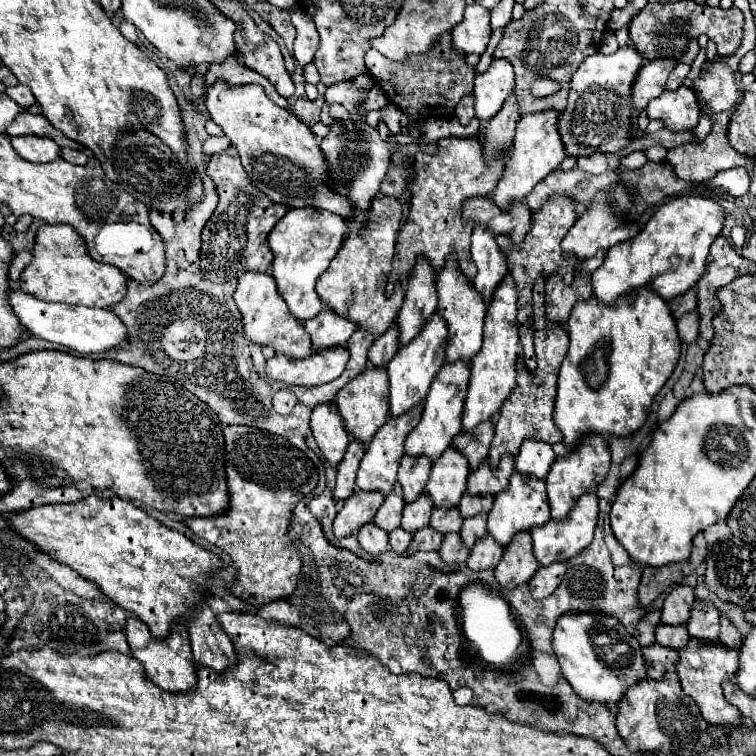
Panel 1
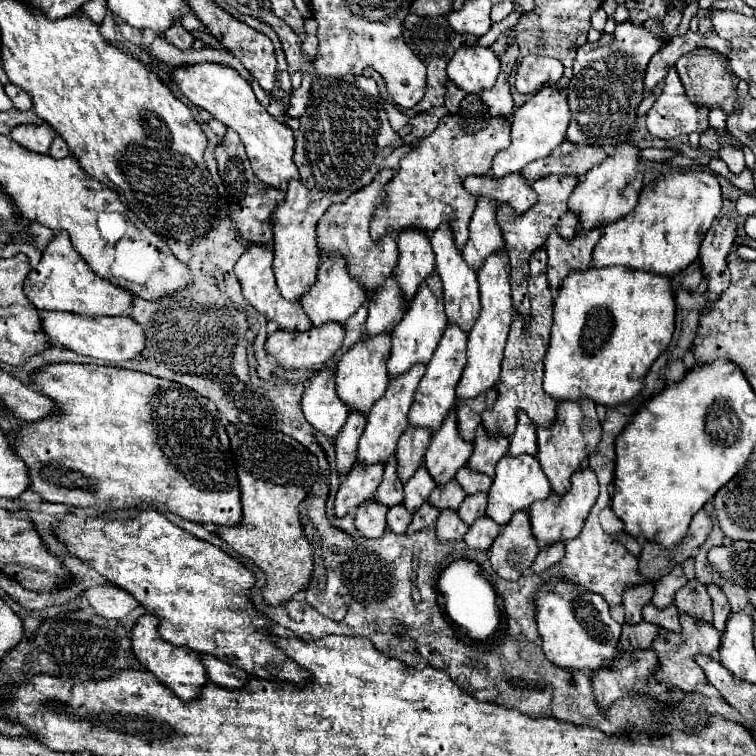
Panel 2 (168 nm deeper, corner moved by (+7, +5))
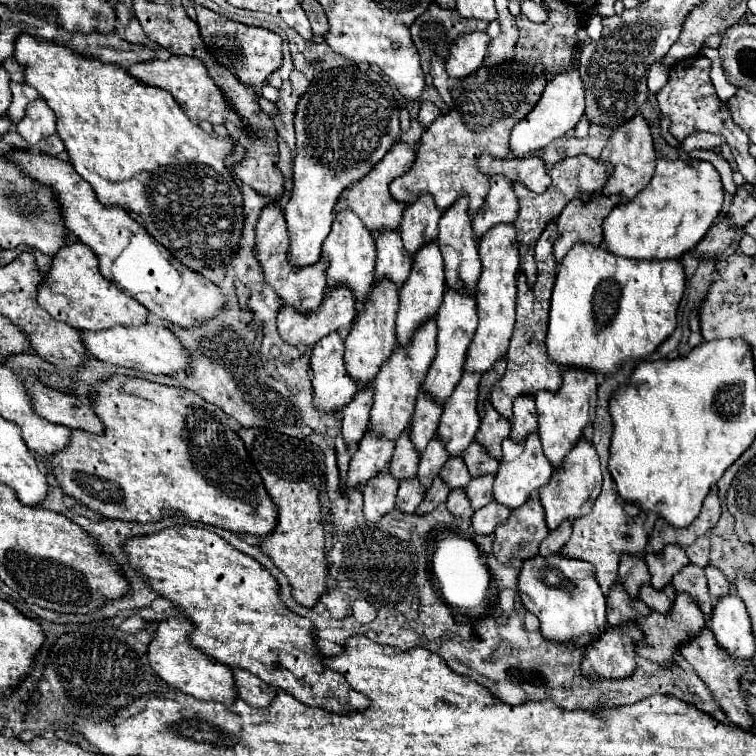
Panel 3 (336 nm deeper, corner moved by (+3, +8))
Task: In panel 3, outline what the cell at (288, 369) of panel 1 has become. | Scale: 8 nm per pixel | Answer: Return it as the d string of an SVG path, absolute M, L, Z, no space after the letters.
M338 287L338 289L332 289L324 297L322 305L312 315L296 313L292 307L282 307L280 313L278 313L278 333L290 345L308 345L308 347L312 347L322 337L330 335L332 331L340 331L342 327L350 327L352 321L354 321L354 317L356 317L356 303L354 303L350 291L346 287Z

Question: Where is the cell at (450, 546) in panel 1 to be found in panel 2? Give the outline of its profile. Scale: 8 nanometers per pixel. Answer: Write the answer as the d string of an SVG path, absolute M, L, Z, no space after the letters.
M444 510L444 512L440 512L438 522L436 522L436 534L438 534L438 538L442 542L460 540L466 532L468 532L468 526L460 520L460 516L458 516L456 510Z

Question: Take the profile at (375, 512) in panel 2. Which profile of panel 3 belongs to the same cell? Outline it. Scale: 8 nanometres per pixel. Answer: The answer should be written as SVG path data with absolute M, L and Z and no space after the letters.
M380 473L372 477L362 493L364 493L364 517L368 521L380 521L386 513L394 509L394 499L398 491L398 481L390 477L390 473Z

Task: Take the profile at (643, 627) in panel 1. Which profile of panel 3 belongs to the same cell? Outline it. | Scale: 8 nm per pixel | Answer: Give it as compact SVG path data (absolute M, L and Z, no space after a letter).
M622 557L620 559L620 583L624 587L624 591L632 597L632 599L638 599L638 593L640 593L640 585L646 585L650 583L650 571L648 571L648 565L644 563L644 559L640 557Z

